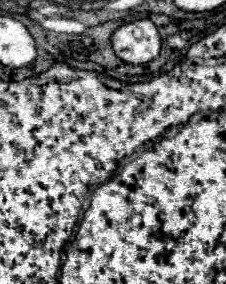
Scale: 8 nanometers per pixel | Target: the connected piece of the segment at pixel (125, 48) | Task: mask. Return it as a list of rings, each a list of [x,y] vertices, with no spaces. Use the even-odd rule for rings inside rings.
[[[149,18],[119,26],[113,36],[115,54],[129,64],[145,64],[159,56],[161,36]]]

